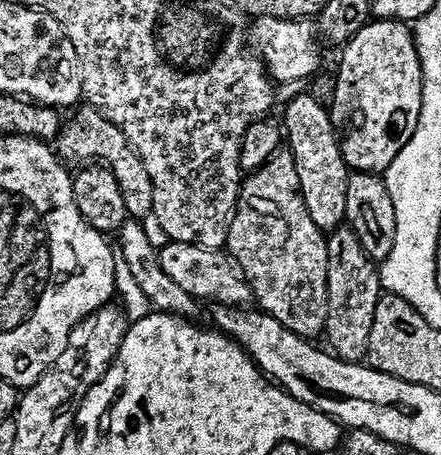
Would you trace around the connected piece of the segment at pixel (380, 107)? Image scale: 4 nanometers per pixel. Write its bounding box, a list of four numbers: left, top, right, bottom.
[330,18,422,174]

